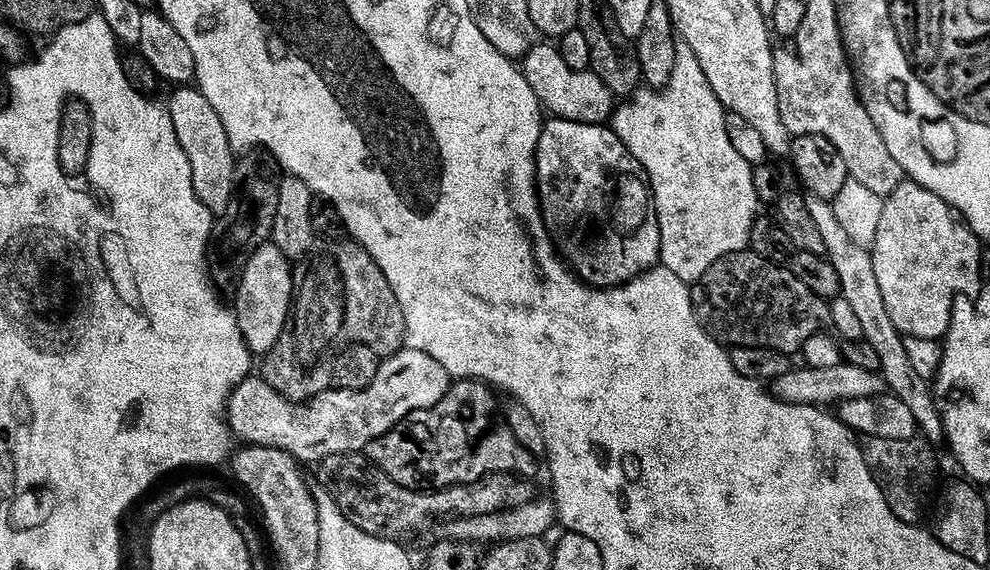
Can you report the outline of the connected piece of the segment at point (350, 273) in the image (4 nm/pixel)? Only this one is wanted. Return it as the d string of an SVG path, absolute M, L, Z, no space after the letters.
M351 238L343 239L317 239L299 257L292 277L292 312L278 342L263 357L262 379L276 392L297 402L325 391L326 384L312 380L312 371L320 356L327 354L328 340L365 344L384 358L401 351L406 344L402 306L394 298L386 274L378 270L374 258L362 245Z

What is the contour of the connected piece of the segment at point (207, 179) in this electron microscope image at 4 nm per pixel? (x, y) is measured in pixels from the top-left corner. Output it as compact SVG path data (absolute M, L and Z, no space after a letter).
M180 86L173 92L176 93L166 100L166 107L174 122L174 134L178 134L178 142L182 142L186 158L190 158L194 190L212 213L223 214L232 205L237 161L234 149L230 146L230 138L226 138L226 126L222 126L222 118L218 118L214 106L206 102L199 87Z

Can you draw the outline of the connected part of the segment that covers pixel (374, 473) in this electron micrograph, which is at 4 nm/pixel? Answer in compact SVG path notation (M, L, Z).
M355 452L327 456L315 465L314 471L315 479L328 491L330 498L334 498L342 514L346 514L358 530L380 540L399 541L404 538L400 536L410 535L439 516L493 516L506 509L531 504L538 496L535 486L531 484L533 481L526 476L517 476L515 472L495 472L478 478L478 482L473 484L459 484L453 488L403 488L372 463L367 455Z

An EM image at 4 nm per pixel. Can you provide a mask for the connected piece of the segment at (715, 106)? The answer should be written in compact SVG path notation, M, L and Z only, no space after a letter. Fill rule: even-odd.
M687 46L681 47L679 51L676 53L676 65L674 66L674 70L672 71L672 77L670 78L667 85L664 88L659 90L652 90L647 93L649 96L644 100L644 109L641 112L620 112L617 111L614 116L614 131L616 137L623 142L626 146L626 150L630 150L630 154L632 157L640 163L640 171L644 173L648 186L652 194L652 202L656 206L656 217L658 218L658 226L660 227L660 264L663 267L668 268L674 274L678 274L678 278L682 278L682 282L686 285L693 285L696 281L702 278L702 274L704 273L705 268L711 266L714 262L718 262L718 258L722 258L723 256L729 256L732 252L743 252L745 249L749 247L751 238L752 238L752 225L754 223L754 215L752 216L752 204L755 205L757 203L756 191L754 190L754 174L752 173L753 165L748 164L746 162L746 158L742 158L742 154L738 154L738 150L734 150L734 146L730 146L730 134L726 134L726 122L728 121L728 117L726 115L726 109L718 102L718 98L714 94L714 90L710 86L710 82L706 82L706 74L702 70L702 66L698 62L698 58L695 56L693 52L691 52Z

